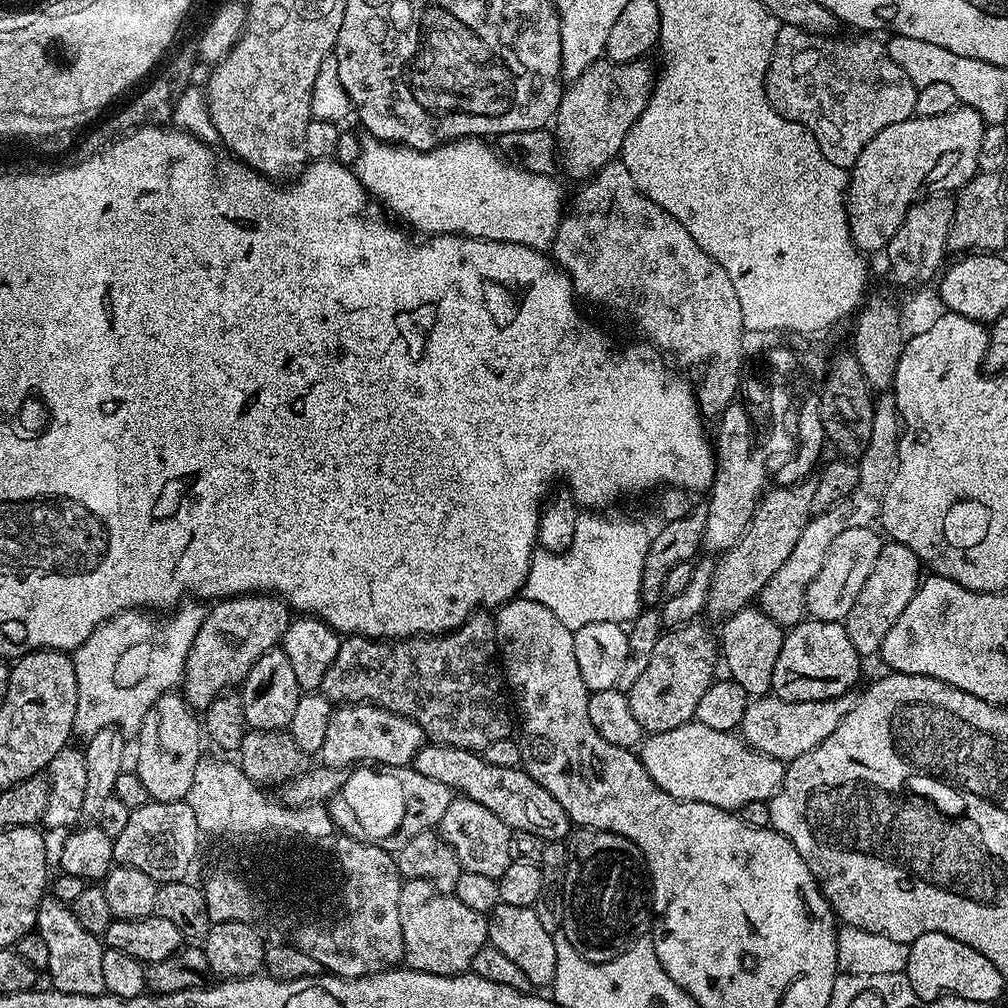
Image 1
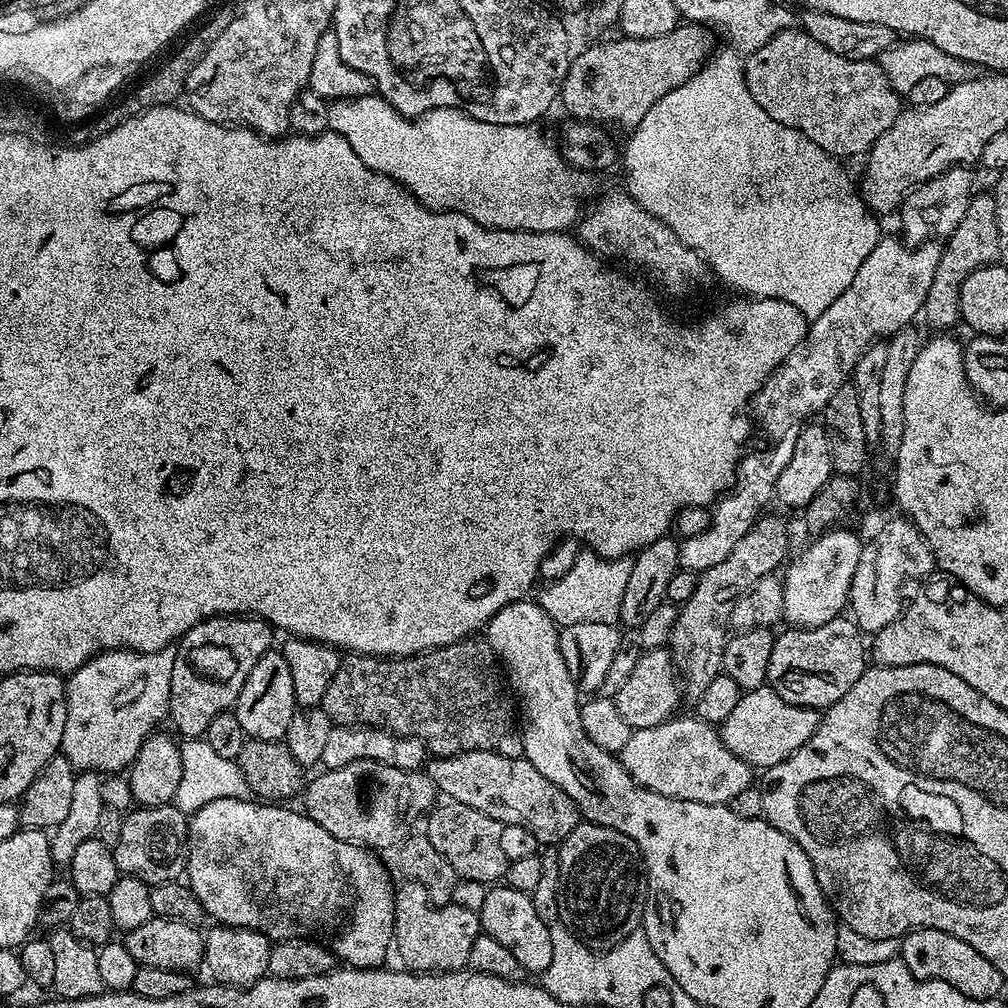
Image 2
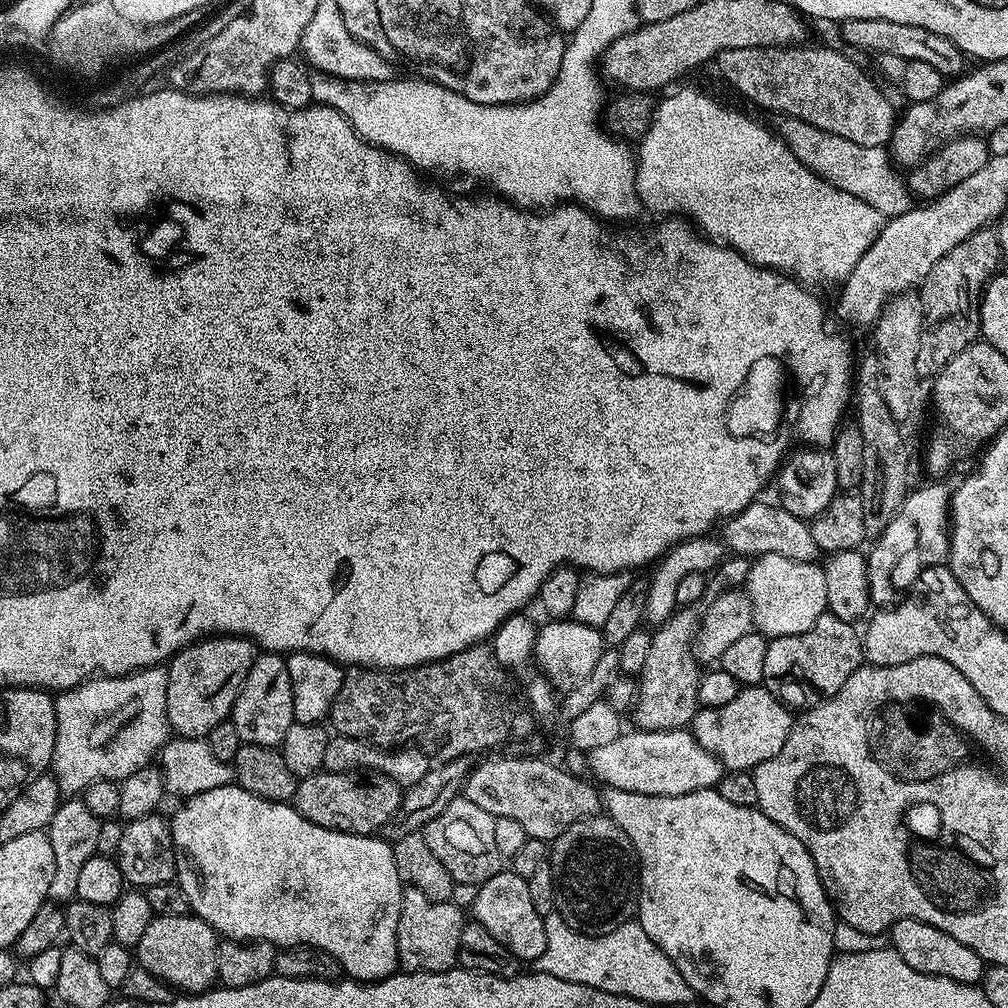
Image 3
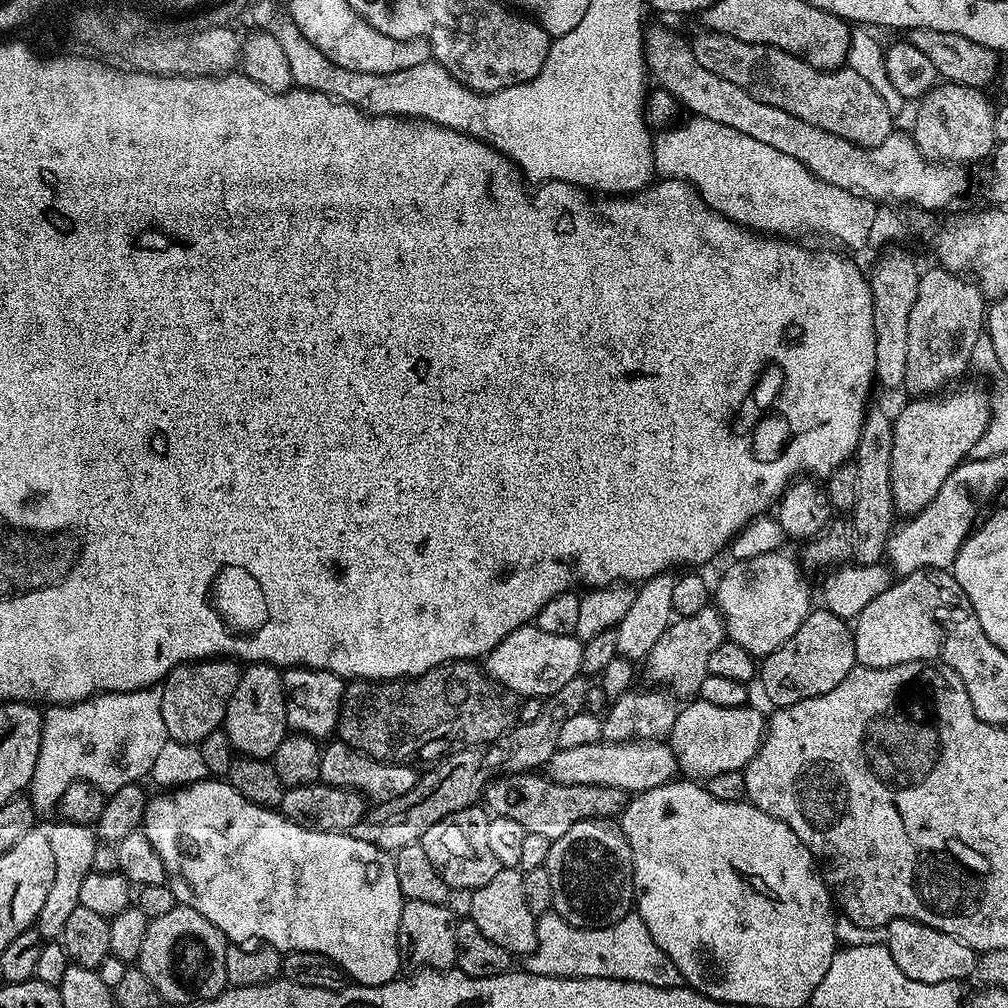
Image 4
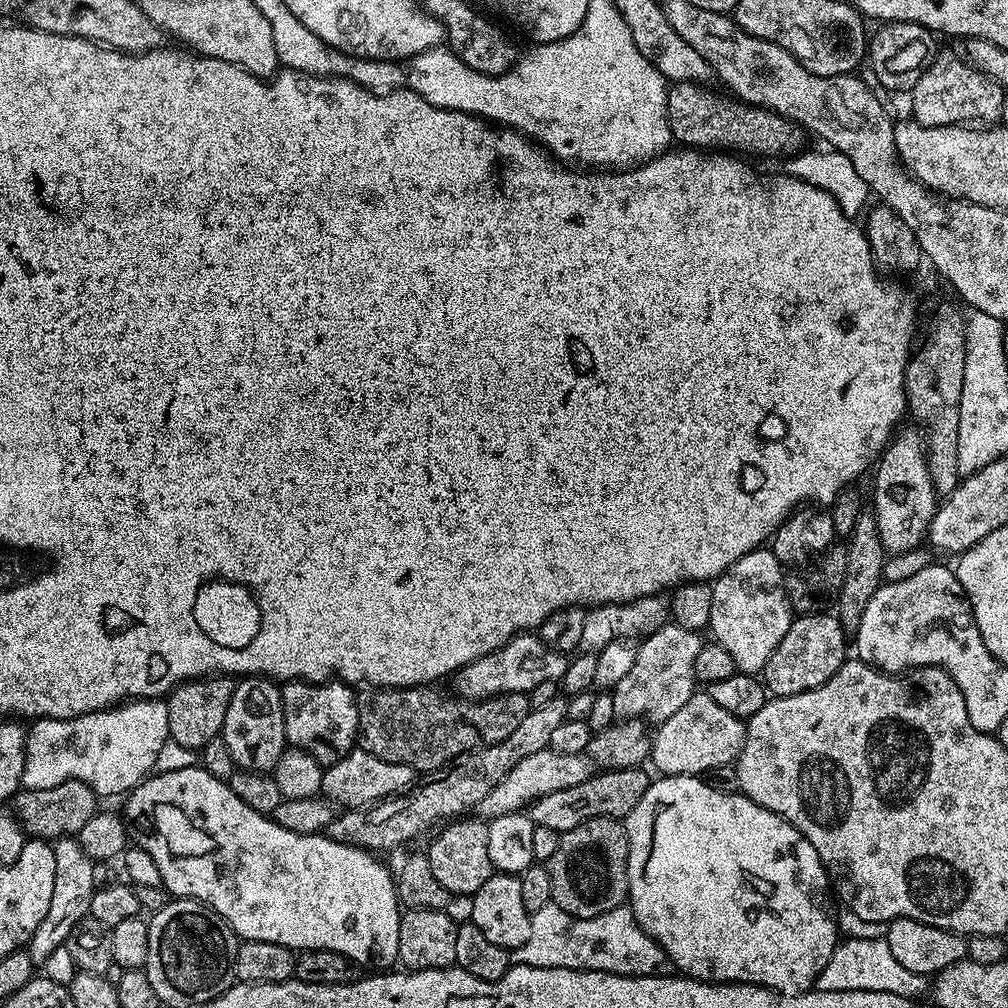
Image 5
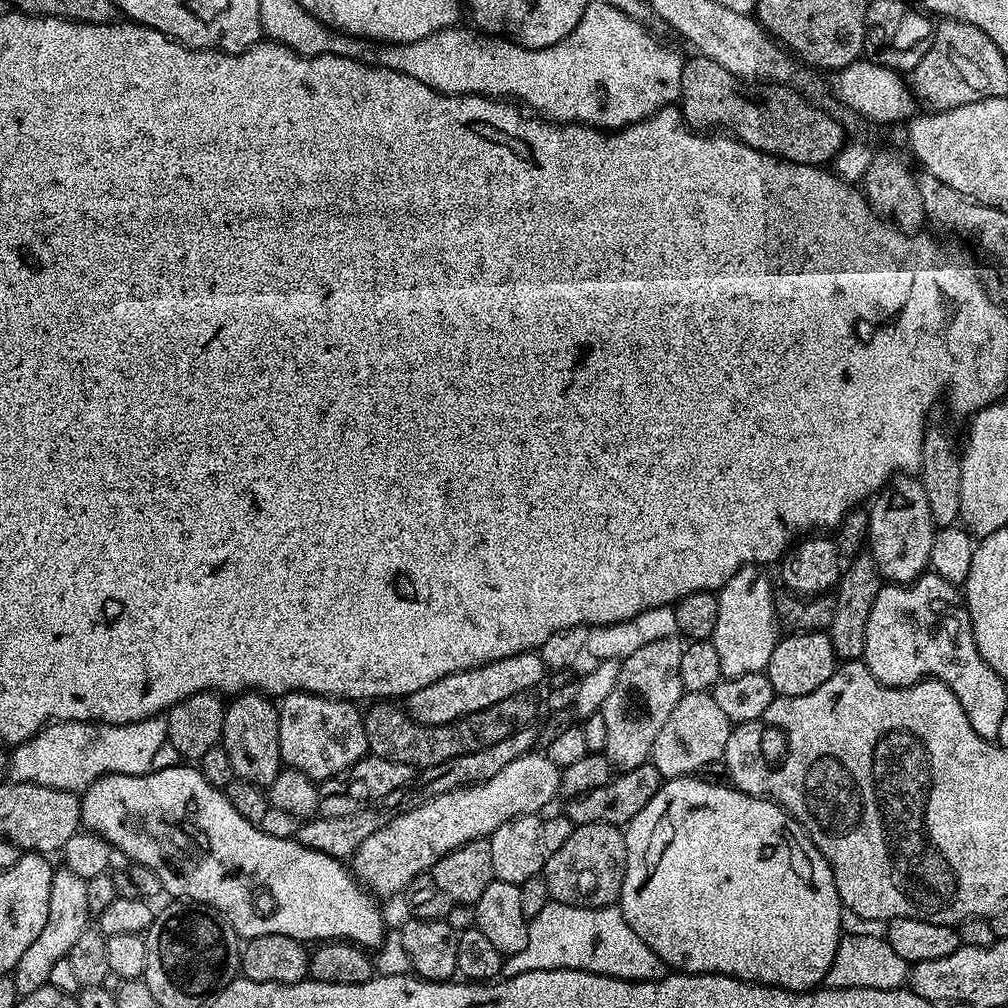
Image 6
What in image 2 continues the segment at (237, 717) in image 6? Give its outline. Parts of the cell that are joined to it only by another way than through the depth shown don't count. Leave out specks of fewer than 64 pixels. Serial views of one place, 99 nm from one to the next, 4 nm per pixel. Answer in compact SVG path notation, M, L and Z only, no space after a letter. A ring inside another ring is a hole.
M269 650L262 654L262 658L258 658L258 662L254 662L254 670L250 670L238 694L234 711L238 722L242 722L242 730L249 738L283 741L290 726L290 718L294 718L298 711L294 698L294 678L290 678L290 666L283 651Z

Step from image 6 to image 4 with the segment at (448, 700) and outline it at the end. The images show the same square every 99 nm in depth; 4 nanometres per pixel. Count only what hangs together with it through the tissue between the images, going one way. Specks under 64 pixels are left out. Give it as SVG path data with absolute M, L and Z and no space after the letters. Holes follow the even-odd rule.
M523 624L514 630L494 650L483 657L482 667L490 678L517 697L551 698L574 677L581 675L584 645L576 635L546 634L537 624Z

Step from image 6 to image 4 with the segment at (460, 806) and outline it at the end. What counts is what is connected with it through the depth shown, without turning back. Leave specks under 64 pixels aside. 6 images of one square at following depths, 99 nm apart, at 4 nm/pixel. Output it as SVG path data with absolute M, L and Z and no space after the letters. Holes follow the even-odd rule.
M601 742L590 746L557 748L546 765L547 775L555 784L570 786L610 786L629 794L654 790L677 779L676 756L664 742L629 742L610 744Z

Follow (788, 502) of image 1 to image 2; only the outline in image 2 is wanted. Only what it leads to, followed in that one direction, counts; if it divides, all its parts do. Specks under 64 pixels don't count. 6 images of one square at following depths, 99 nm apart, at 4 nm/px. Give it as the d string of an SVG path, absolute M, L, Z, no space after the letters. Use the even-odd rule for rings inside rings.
M761 515L746 534L746 538L741 538L734 545L734 550L730 550L723 562L699 573L694 594L690 594L685 604L679 605L672 632L668 635L668 644L682 673L683 691L687 695L689 692L689 697L701 696L706 686L710 686L710 682L714 682L714 678L721 675L726 643L724 627L729 627L732 603L747 588L754 586L754 582L758 582L763 576L773 575L777 571L775 568L779 569L785 563L788 528L778 517L768 515Z

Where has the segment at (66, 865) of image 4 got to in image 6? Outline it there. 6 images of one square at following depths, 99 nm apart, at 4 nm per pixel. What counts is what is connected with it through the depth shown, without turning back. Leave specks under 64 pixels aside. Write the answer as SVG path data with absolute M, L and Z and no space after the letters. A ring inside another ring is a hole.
M60 866L53 871L50 886L50 914L46 914L46 926L42 926L38 938L34 938L34 943L23 952L22 958L18 958L18 966L10 973L16 984L17 993L38 990L42 985L47 984L50 970L59 960L65 959L74 942L78 942L78 938L82 938L82 934L89 931L91 908L87 897L87 884L87 880L83 880L69 868Z

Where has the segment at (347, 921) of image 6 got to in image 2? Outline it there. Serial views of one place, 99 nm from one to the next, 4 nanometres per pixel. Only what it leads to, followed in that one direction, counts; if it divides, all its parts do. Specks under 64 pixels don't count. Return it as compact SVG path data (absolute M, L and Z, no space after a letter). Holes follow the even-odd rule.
M224 797L218 798L216 801L210 801L206 803L206 806L202 806L198 811L191 813L189 822L188 822L188 858L186 861L186 883L188 887L194 890L194 894L198 898L198 902L202 902L202 906L204 907L205 917L211 918L213 916L213 921L216 924L227 924L230 928L254 928L258 932L264 932L268 936L269 940L275 942L278 940L290 940L296 937L300 938L308 938L313 934L312 932L320 932L323 928L332 928L335 924L340 924L344 919L348 916L348 925L345 926L344 929L340 932L340 940L336 940L334 942L331 941L330 947L337 959L337 961L343 962L349 968L374 968L379 969L381 967L380 964L384 959L387 958L388 952L390 956L390 949L394 944L394 933L396 927L394 926L394 906L392 905L394 899L394 888L393 885L388 885L388 872L384 869L384 864L379 860L377 853L373 851L373 849L365 848L363 844L351 844L350 842L346 842L342 838L334 838L334 834L330 834L330 830L322 830L322 826L318 826L318 822L314 822L305 814L303 811L297 810L295 812L294 809L288 808L292 806L281 806L276 802L257 802L252 798L240 799L238 797Z

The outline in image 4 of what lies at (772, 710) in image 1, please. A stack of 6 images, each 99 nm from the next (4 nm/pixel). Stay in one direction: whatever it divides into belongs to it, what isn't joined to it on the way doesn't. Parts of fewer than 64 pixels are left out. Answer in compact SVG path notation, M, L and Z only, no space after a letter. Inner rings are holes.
M699 698L685 704L688 705L685 708L683 705L676 713L670 737L677 769L685 777L696 782L705 782L716 774L744 769L754 758L754 754L758 754L766 733L765 713L760 713L753 706L714 706Z

